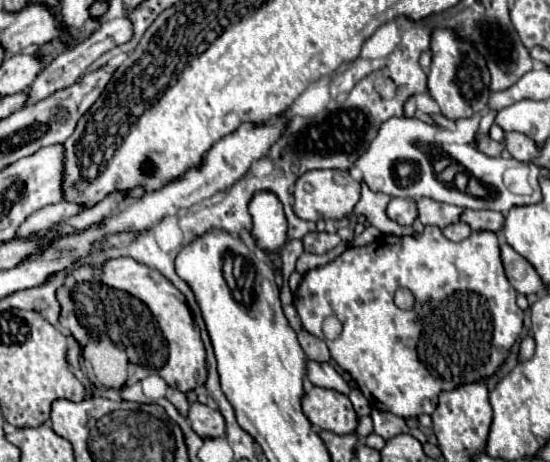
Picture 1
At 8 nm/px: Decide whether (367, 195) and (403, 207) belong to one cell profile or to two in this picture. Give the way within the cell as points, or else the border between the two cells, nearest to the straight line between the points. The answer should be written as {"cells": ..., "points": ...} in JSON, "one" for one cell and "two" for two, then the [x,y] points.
{"cells":"two","points":[[391,197],[390,203],[386,208],[386,214],[392,220],[398,222],[398,224],[406,226],[412,225]]}

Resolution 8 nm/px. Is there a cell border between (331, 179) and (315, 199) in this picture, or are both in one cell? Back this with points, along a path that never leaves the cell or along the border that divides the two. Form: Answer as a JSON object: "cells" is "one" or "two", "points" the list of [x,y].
{"cells":"one","points":[[325,190]]}

